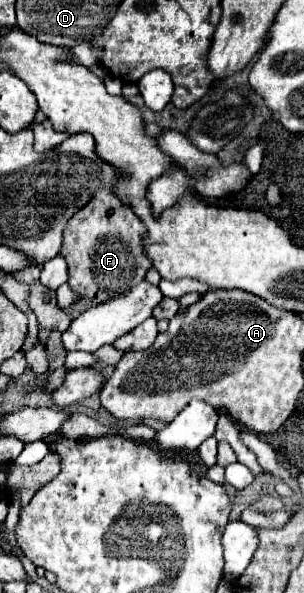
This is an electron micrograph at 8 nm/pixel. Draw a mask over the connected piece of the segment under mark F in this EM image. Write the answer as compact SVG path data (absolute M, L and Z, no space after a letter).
M106 188L96 190L88 204L76 212L64 228L60 254L68 262L70 288L82 298L100 304L110 300L110 296L118 296L118 292L126 292L140 284L152 266L142 252L144 232L144 224L134 218L130 208L122 206L114 192L106 192Z

